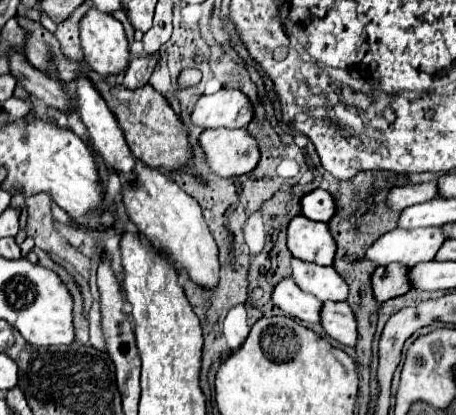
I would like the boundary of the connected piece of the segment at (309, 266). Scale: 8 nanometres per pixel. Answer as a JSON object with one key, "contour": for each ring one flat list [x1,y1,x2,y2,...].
{"contour":[[293,259,293,281,307,293,315,295,321,303,325,301,345,301,347,299,347,283,333,267,321,267,315,263,305,263]]}

